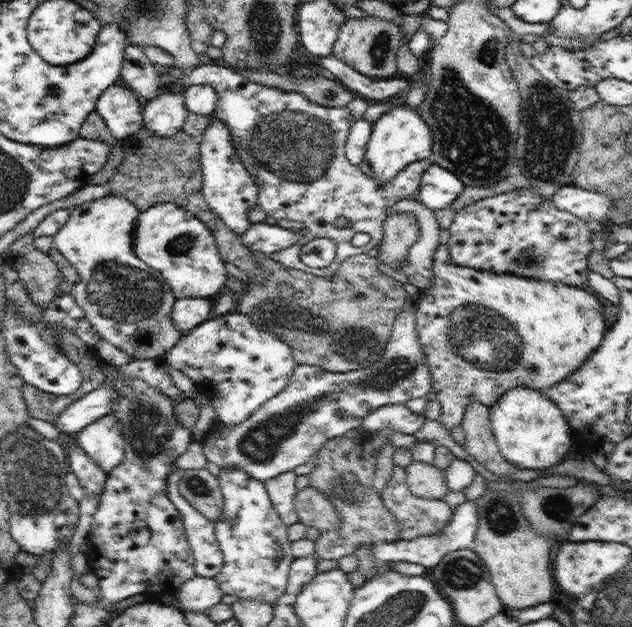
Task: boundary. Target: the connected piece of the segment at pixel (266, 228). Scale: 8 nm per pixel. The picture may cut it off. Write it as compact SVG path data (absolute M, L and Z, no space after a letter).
M255 223L240 235L243 245L251 252L272 255L277 251L288 249L302 240L304 230L294 233L279 227L277 223Z

